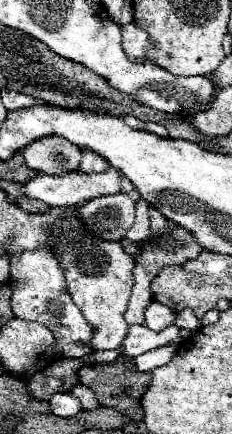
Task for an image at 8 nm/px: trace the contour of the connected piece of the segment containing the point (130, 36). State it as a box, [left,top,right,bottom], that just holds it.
[120,23,154,61]

